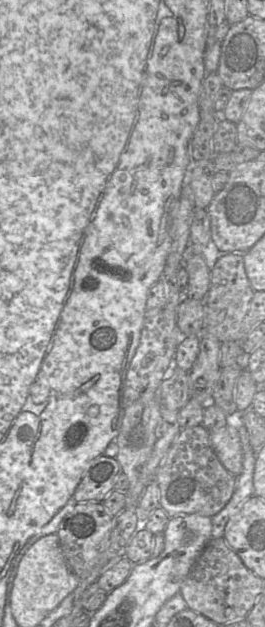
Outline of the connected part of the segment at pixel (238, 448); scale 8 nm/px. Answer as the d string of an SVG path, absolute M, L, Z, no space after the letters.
M227 425L218 431L209 432L211 444L223 466L237 477L243 470L243 449L235 426Z

